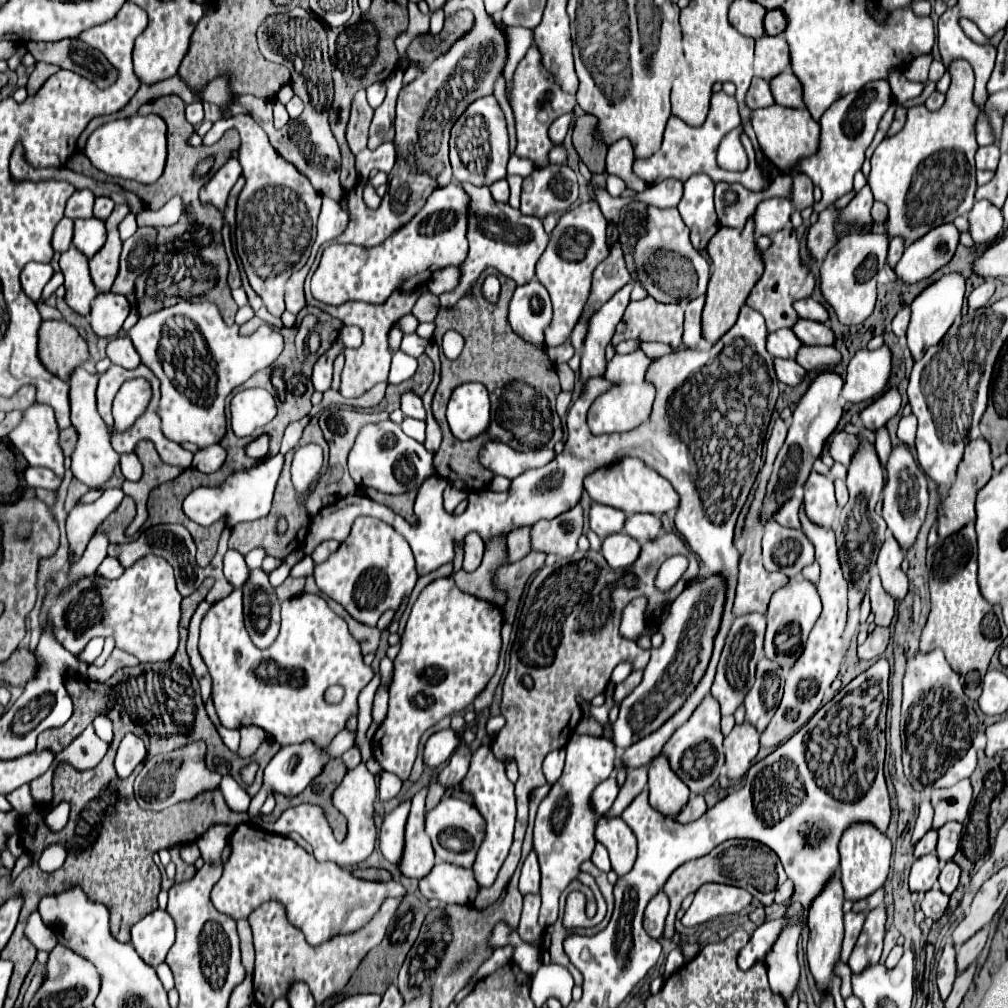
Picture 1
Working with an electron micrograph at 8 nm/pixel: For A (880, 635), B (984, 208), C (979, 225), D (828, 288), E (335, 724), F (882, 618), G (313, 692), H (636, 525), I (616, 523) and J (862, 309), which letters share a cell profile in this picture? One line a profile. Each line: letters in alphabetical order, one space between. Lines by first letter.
A
B C
D J
E G
F
H
I

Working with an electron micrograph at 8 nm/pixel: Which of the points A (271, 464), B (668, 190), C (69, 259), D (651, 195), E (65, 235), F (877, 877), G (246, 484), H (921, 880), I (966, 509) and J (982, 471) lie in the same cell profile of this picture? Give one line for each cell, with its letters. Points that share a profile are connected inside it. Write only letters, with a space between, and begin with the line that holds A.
A G
B D
C
E
F
H
I J

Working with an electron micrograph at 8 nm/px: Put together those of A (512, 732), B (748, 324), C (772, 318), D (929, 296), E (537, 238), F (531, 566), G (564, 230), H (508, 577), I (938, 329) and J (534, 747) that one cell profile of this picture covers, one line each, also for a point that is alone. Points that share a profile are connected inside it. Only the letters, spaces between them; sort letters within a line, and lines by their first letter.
A J
B
C
D I
E
F H
G

